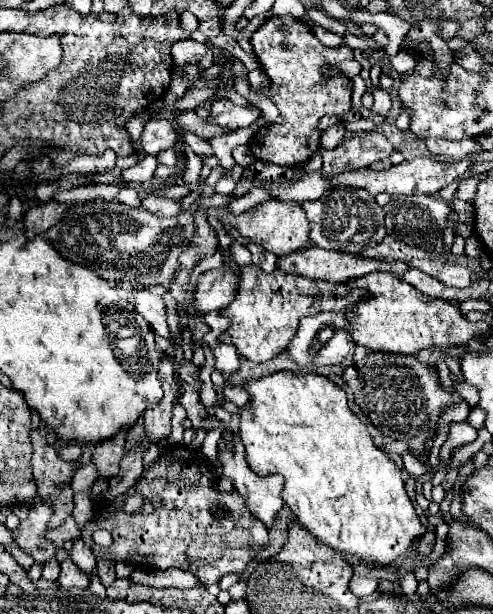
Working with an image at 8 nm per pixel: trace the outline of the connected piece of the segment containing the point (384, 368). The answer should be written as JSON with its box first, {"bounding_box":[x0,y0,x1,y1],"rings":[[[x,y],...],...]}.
{"bounding_box":[344,352,458,466],"rings":[[[370,352],[362,360],[350,364],[344,374],[344,382],[350,386],[354,394],[354,402],[360,406],[360,410],[370,418],[370,422],[386,436],[392,440],[402,440],[408,444],[410,454],[428,466],[428,454],[424,454],[424,442],[436,434],[438,418],[440,414],[450,406],[450,402],[456,402],[458,396],[442,390],[440,376],[434,366],[422,364],[416,356],[406,356],[406,354],[392,354],[392,352]]]}

